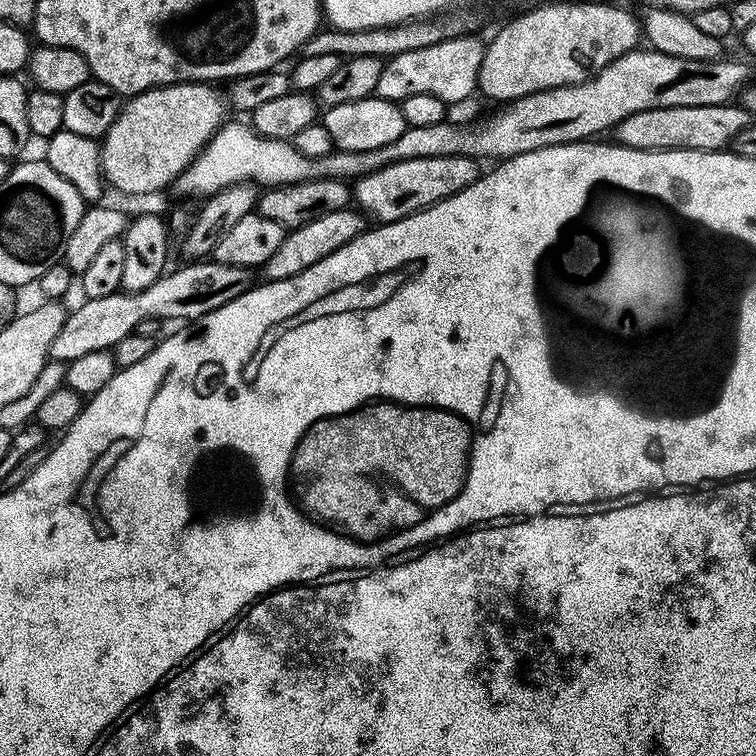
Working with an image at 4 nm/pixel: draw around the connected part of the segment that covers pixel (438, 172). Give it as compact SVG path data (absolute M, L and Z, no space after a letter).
M475 156L406 158L402 162L387 164L355 181L354 204L371 219L373 216L373 221L389 224L415 212L421 212L423 208L434 206L458 194L458 190L466 190L466 186L474 186L474 182L482 175L480 164L481 161Z

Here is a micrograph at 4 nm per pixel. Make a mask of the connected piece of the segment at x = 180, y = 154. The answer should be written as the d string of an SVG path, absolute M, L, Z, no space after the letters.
M180 81L179 84L151 88L131 97L102 138L100 161L107 185L124 194L152 194L167 185L169 187L227 121L227 101L222 92L220 94L213 88L206 82Z

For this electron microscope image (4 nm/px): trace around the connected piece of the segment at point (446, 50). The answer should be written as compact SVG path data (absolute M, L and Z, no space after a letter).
M465 34L438 42L437 45L425 46L418 50L407 50L391 57L385 63L382 74L378 74L378 86L375 95L384 100L397 102L410 98L415 93L430 94L445 105L451 106L477 91L476 75L482 66L485 41L475 34Z

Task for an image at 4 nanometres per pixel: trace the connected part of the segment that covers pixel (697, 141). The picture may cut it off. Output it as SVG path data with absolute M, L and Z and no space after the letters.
M736 102L714 106L666 106L654 110L638 110L638 114L630 114L630 118L616 125L614 135L625 148L634 150L719 152L727 149L732 139L742 134L744 127L753 123L753 120L753 113L747 112Z

